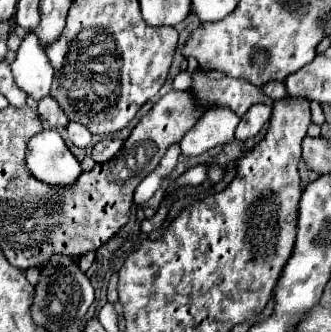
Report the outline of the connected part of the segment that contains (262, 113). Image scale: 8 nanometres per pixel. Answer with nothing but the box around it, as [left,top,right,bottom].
[234,104,272,140]

